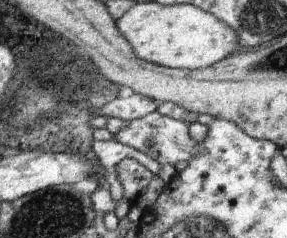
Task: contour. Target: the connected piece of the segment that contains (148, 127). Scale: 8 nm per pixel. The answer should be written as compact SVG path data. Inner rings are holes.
M157 111L154 114L149 114L146 118L130 121L130 124L115 136L116 141L146 153L164 167L174 167L175 164L182 161L188 162L200 154L200 143L192 138L189 124L160 114Z

